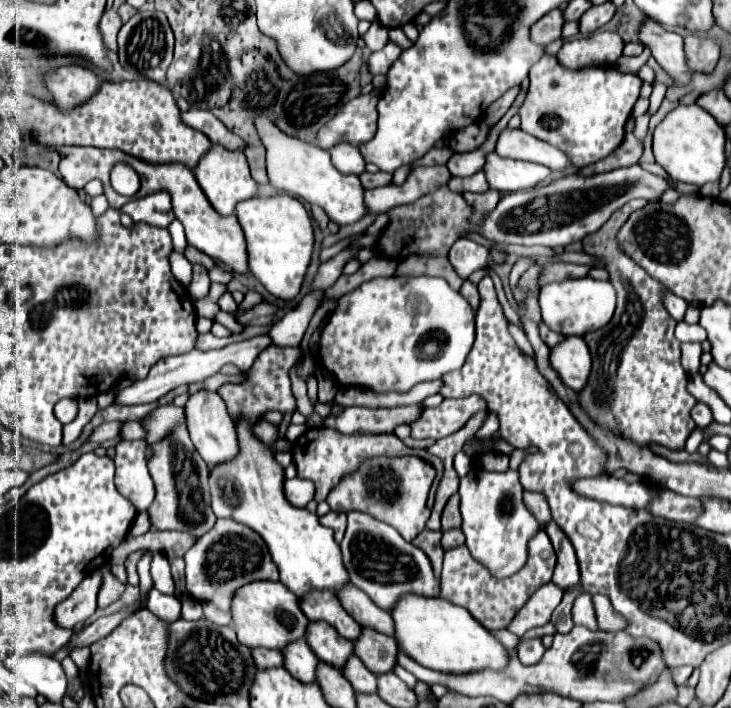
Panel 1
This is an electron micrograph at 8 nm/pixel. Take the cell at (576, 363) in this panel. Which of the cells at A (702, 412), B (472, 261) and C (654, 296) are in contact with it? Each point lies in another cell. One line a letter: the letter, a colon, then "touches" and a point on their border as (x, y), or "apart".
A: apart
B: apart
C: touches (591, 365)

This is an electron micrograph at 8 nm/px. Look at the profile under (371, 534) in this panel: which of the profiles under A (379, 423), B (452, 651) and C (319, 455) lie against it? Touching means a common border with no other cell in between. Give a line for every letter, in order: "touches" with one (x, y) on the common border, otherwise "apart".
A: apart
B: touches (412, 594)
C: apart

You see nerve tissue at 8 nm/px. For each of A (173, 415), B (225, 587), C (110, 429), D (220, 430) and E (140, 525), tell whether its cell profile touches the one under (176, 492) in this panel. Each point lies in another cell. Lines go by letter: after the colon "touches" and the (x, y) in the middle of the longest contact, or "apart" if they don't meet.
A: touches (167, 435)
B: touches (207, 531)
C: apart
D: touches (196, 448)
E: touches (149, 518)

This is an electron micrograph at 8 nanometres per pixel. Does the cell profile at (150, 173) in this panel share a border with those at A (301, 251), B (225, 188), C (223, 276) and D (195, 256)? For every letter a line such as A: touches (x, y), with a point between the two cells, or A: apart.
A: touches (245, 240)
B: touches (208, 199)
C: touches (226, 266)
D: touches (203, 252)

